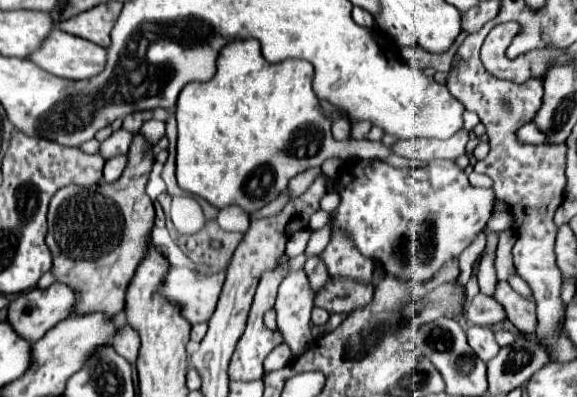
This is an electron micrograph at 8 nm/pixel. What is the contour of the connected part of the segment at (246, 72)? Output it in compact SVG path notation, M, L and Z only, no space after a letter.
M256 39L236 41L226 45L218 57L218 71L214 79L206 83L188 83L176 105L178 121L178 145L176 145L176 179L182 191L190 191L206 199L216 209L230 205L242 207L248 215L266 207L270 201L286 191L286 185L298 173L312 167L322 167L324 161L338 157L360 157L360 159L386 159L392 149L380 141L368 139L346 139L336 141L330 133L330 121L322 117L318 97L312 91L314 69L308 61L286 59L284 63L272 65L260 53Z

